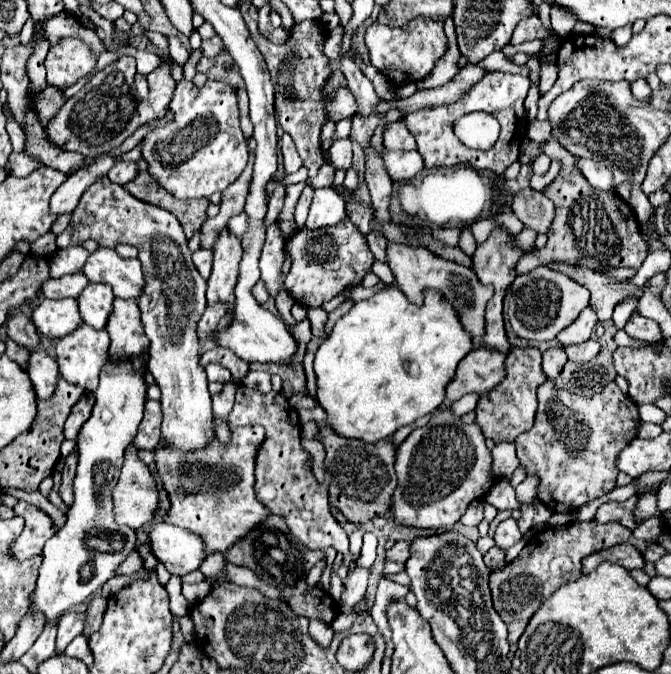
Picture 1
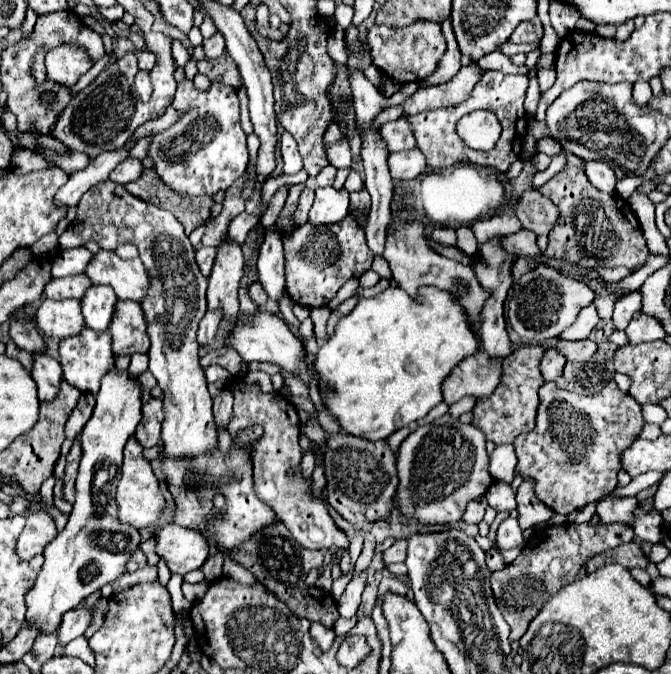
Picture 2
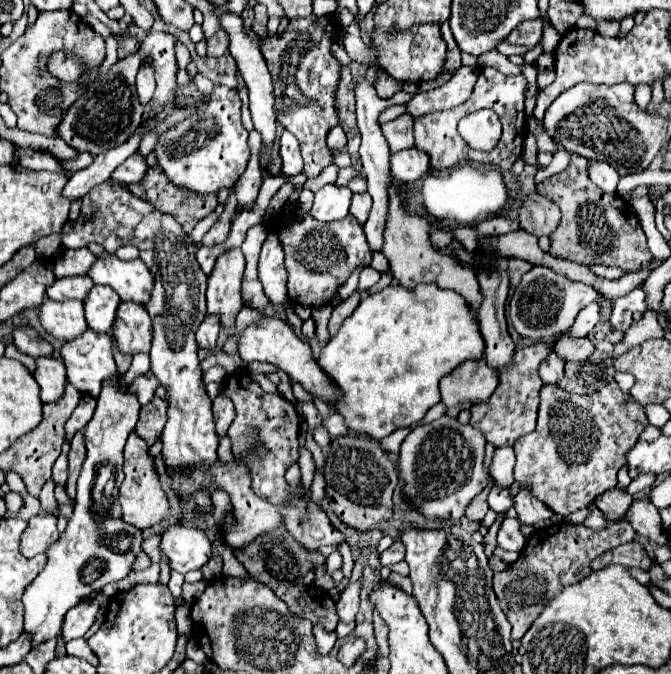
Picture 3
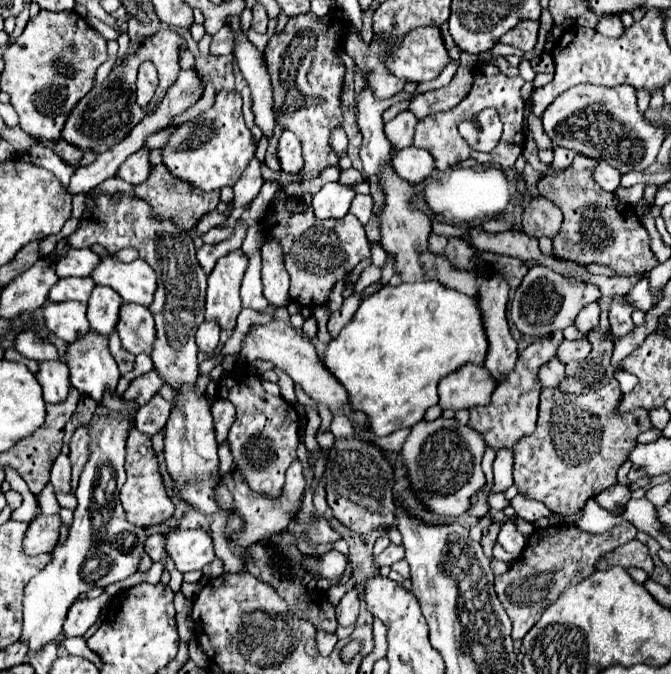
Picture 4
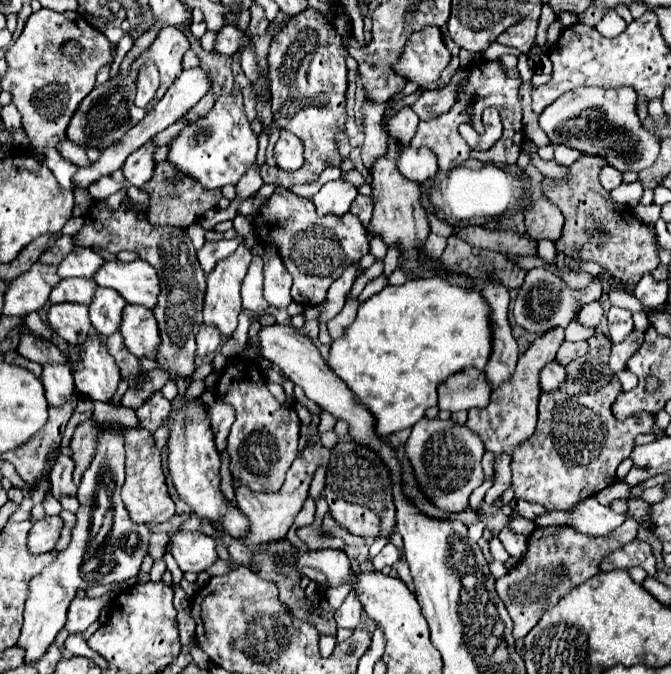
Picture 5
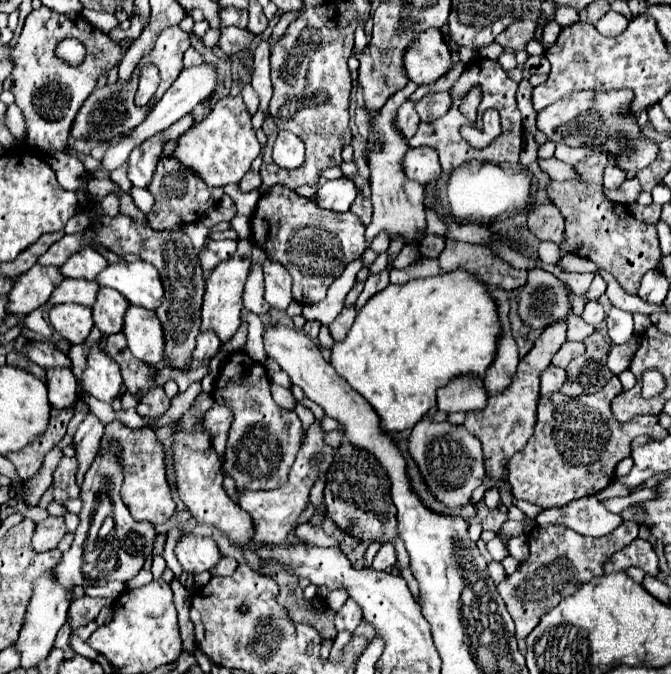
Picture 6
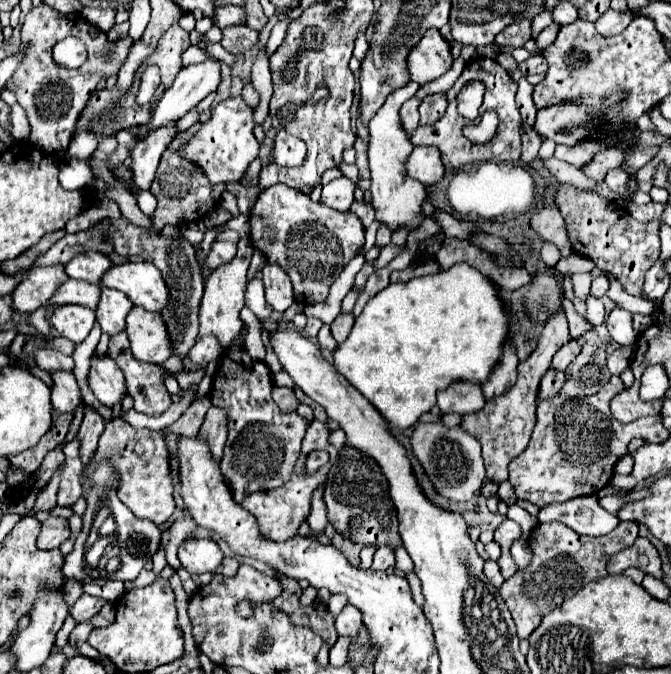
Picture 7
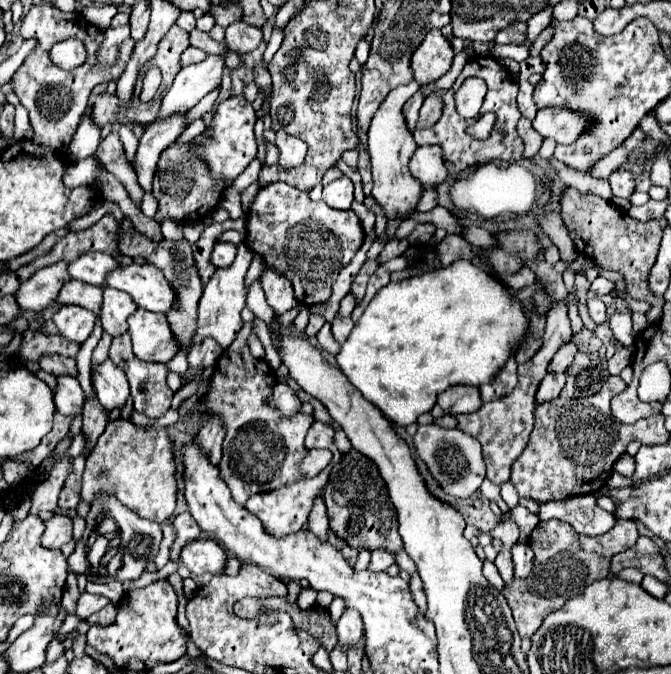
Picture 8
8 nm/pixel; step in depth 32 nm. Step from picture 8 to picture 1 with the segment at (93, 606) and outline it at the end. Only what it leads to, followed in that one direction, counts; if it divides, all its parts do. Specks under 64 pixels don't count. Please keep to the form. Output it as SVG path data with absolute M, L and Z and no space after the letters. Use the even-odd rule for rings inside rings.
M68 612L58 622L58 636L56 636L56 650L64 652L70 640L84 630L84 614L82 612Z

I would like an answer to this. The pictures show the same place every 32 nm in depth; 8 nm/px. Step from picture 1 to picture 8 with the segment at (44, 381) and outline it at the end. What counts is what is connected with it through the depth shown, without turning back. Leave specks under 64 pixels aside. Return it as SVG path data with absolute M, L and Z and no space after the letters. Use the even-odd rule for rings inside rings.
M56 376L56 390L54 390L54 406L60 414L66 416L76 416L82 412L84 406L84 394L74 376Z

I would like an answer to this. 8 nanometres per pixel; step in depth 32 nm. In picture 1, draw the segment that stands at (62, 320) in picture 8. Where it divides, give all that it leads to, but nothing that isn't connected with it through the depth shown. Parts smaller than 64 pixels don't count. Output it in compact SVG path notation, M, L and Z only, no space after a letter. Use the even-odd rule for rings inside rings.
M62 298L62 300L42 300L32 310L32 322L36 330L46 338L58 338L64 336L82 324L76 300L74 298Z

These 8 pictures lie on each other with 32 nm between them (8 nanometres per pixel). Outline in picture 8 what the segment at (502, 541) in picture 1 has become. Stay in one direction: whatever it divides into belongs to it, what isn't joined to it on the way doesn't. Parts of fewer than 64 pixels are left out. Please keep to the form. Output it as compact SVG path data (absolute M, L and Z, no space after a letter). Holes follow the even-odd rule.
M518 542L512 546L512 560L514 560L514 576L528 576L532 570L532 548L526 542Z

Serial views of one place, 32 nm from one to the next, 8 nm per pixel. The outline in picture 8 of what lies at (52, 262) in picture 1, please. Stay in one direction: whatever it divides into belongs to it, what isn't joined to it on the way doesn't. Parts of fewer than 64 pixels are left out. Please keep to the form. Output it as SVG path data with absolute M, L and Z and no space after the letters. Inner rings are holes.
M86 252L68 264L68 274L74 280L104 286L104 276L108 276L108 272L118 266L120 264L112 256L106 256L102 252Z

